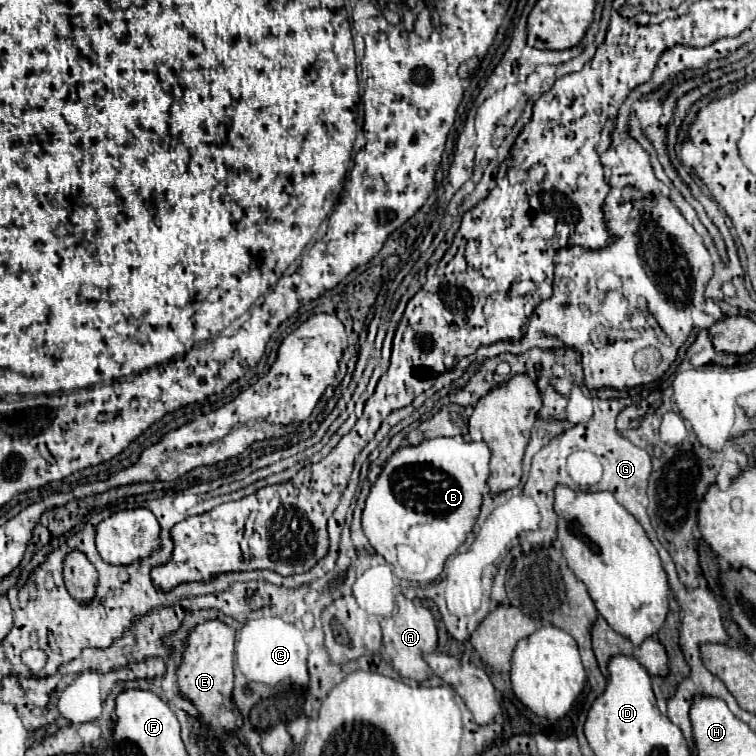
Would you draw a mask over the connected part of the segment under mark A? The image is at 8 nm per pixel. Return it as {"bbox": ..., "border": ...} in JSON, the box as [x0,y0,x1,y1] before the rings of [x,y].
{"bbox":[382,594,438,682],"border":[[[400,594],[396,616],[382,620],[382,632],[384,632],[384,650],[390,654],[394,670],[400,676],[416,680],[416,682],[428,680],[430,668],[428,668],[428,664],[424,662],[422,656],[426,652],[434,652],[436,646],[438,646],[436,624],[434,624],[430,610],[423,607],[418,599],[410,600]]]}

